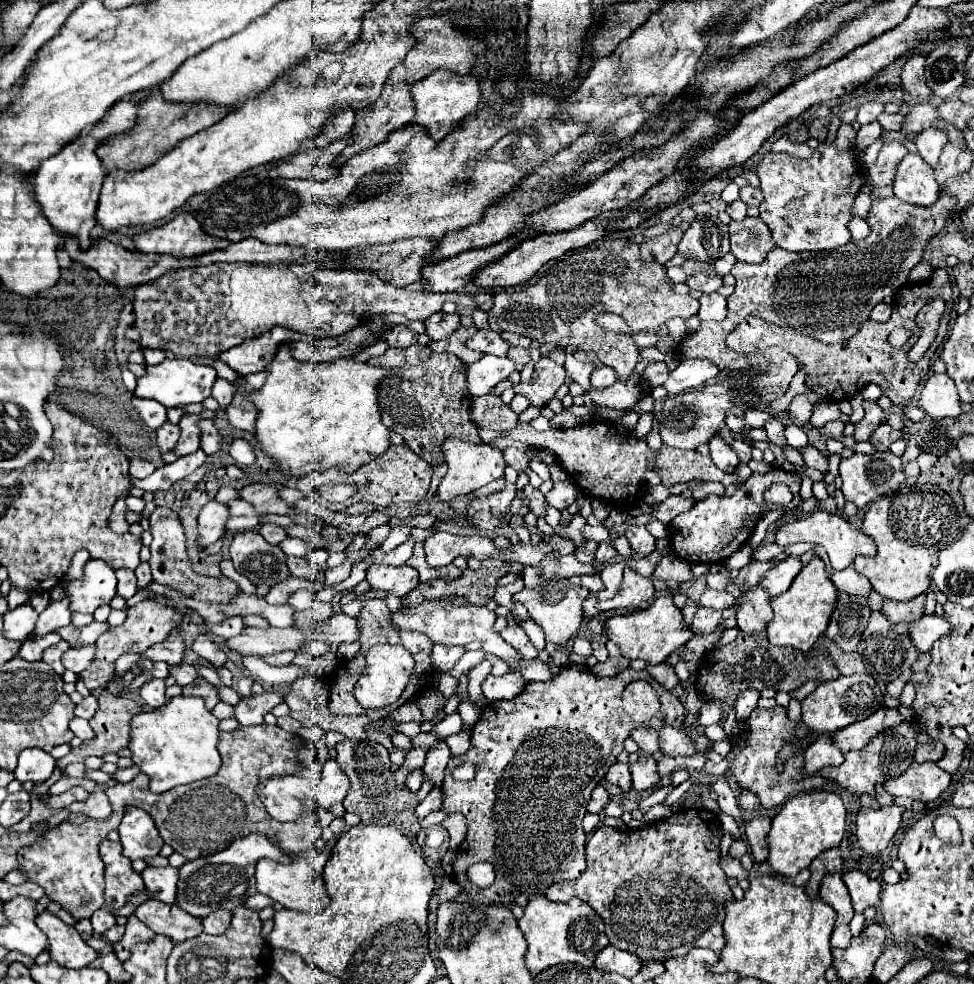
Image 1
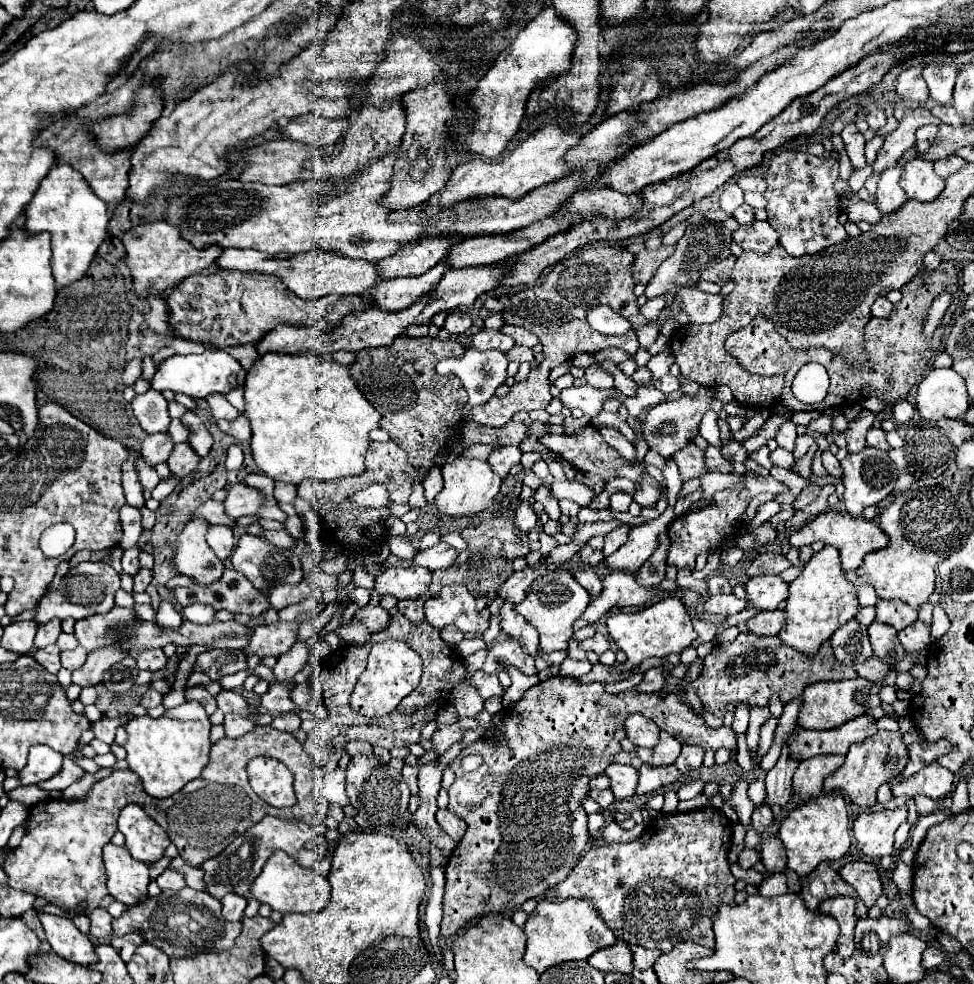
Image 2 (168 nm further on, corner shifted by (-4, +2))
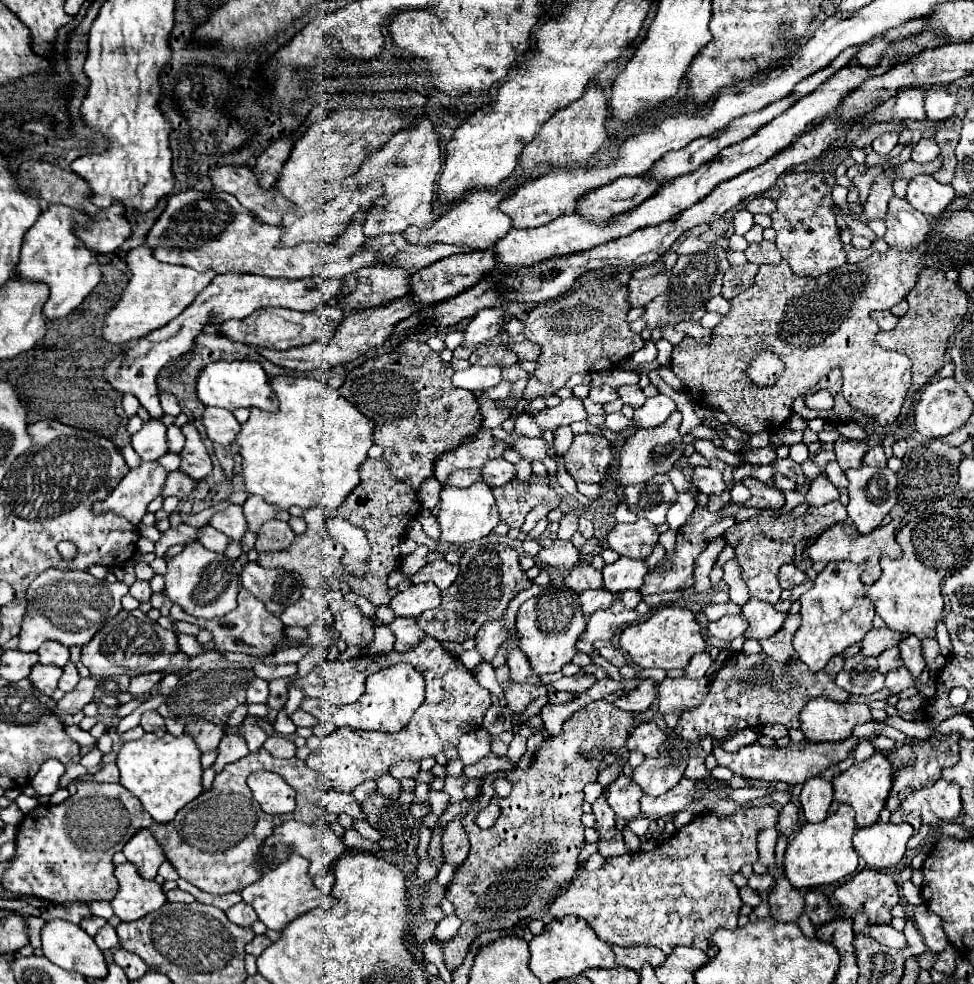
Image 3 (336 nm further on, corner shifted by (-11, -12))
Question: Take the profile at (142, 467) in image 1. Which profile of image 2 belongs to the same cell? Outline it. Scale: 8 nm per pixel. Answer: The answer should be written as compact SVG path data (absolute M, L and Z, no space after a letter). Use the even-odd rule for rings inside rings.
M141 457L137 459L137 471L139 471L139 479L141 479L141 485L145 487L145 489L155 489L157 487L157 483L159 483L159 475L157 475L157 471L155 469L151 469Z

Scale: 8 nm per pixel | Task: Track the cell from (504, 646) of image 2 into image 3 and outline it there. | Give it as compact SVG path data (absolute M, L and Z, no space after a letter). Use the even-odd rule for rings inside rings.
M506 681L504 683L504 697L508 701L508 707L514 713L522 713L536 697L546 695L548 687L546 685L532 685L532 683L516 683L516 681Z

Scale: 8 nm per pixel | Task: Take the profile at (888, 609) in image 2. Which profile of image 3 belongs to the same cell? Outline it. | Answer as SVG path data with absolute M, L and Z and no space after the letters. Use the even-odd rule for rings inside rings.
M882 627L882 629L870 629L870 633L864 637L862 641L862 653L866 657L878 657L884 649L896 647L900 643L900 639L906 639L908 633L900 633L894 631L890 627Z

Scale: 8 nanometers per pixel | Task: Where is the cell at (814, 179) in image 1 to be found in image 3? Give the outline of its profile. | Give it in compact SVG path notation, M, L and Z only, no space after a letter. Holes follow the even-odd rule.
M790 171L782 179L784 189L774 205L772 199L768 197L754 197L748 201L746 209L750 213L774 213L772 217L772 227L776 231L776 247L780 249L782 257L788 261L790 269L796 275L822 275L830 269L840 267L846 261L846 251L840 241L840 229L836 225L836 215L832 211L834 199L832 199L832 189L836 185L836 177L832 173L820 171Z

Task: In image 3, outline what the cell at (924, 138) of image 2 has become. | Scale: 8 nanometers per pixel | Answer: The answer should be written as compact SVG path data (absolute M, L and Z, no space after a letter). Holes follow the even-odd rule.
M922 137L922 139L914 145L914 149L912 149L912 159L914 159L916 163L934 161L938 155L940 155L940 147L938 147L938 143L936 143L934 139L930 139L930 137Z

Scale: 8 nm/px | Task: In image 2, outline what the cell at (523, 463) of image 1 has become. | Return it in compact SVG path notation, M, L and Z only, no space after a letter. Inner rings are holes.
M497 447L491 451L487 461L499 477L507 477L509 469L521 461L521 451L519 447Z

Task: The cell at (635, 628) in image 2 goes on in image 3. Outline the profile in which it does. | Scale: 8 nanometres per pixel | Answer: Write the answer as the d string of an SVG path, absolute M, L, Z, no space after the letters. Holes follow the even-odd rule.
M662 607L648 621L626 627L620 635L620 647L640 669L660 667L664 671L686 669L690 659L706 649L694 613L684 607Z

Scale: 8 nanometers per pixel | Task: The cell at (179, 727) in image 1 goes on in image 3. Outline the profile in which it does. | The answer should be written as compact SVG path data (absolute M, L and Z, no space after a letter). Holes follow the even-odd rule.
M166 731L162 737L156 733L146 733L136 741L124 743L118 751L116 765L120 769L120 783L142 801L152 819L158 823L168 823L186 803L202 793L200 757L202 751L190 733L176 737Z

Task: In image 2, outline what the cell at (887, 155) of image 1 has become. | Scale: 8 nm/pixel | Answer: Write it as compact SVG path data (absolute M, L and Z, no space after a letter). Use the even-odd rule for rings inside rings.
M895 165L883 171L879 183L877 183L877 209L883 215L889 215L899 209L899 205L905 205L909 201L907 193L899 187L899 177L901 177L903 167Z

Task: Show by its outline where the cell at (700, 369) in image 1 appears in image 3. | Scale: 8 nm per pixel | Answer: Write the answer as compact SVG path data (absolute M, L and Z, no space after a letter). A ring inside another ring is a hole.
M656 395L656 397L648 399L644 403L644 407L634 411L632 421L636 427L648 429L648 427L656 427L656 425L664 423L672 411L676 411L676 403L670 401L670 397L666 397L666 395Z

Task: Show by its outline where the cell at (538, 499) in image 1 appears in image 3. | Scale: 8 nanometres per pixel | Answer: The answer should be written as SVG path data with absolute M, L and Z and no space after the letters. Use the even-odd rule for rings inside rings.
M564 513L560 519L560 529L558 529L558 539L570 541L572 535L578 529L578 517L574 513Z

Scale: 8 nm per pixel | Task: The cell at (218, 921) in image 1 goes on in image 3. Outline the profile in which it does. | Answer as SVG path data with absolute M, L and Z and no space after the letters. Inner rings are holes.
M244 901L236 903L234 907L230 907L230 909L226 911L226 917L228 917L234 925L240 925L240 927L250 927L250 925L258 919L256 911L254 911L248 903L244 903Z

